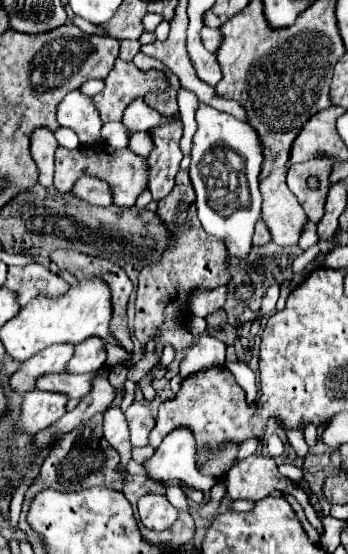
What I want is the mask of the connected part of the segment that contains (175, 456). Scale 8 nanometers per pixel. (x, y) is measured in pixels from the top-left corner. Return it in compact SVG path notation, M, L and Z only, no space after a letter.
M176 427L174 431L170 431L154 451L152 459L144 463L144 469L152 479L160 483L176 479L204 493L208 493L216 485L212 477L204 477L196 469L194 435L190 435L188 427Z

